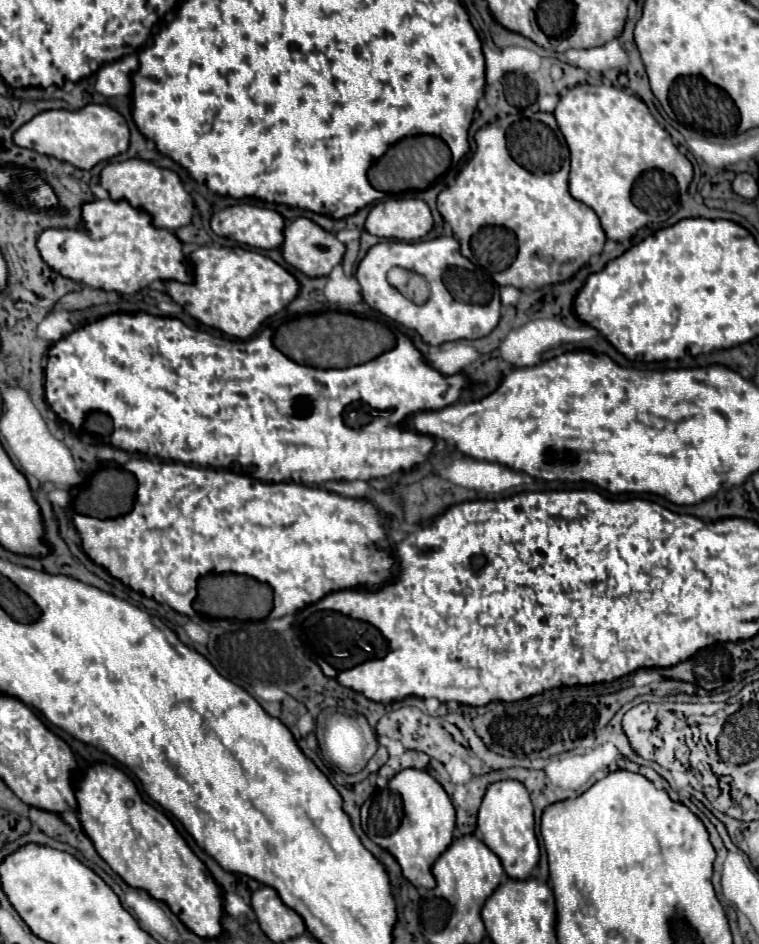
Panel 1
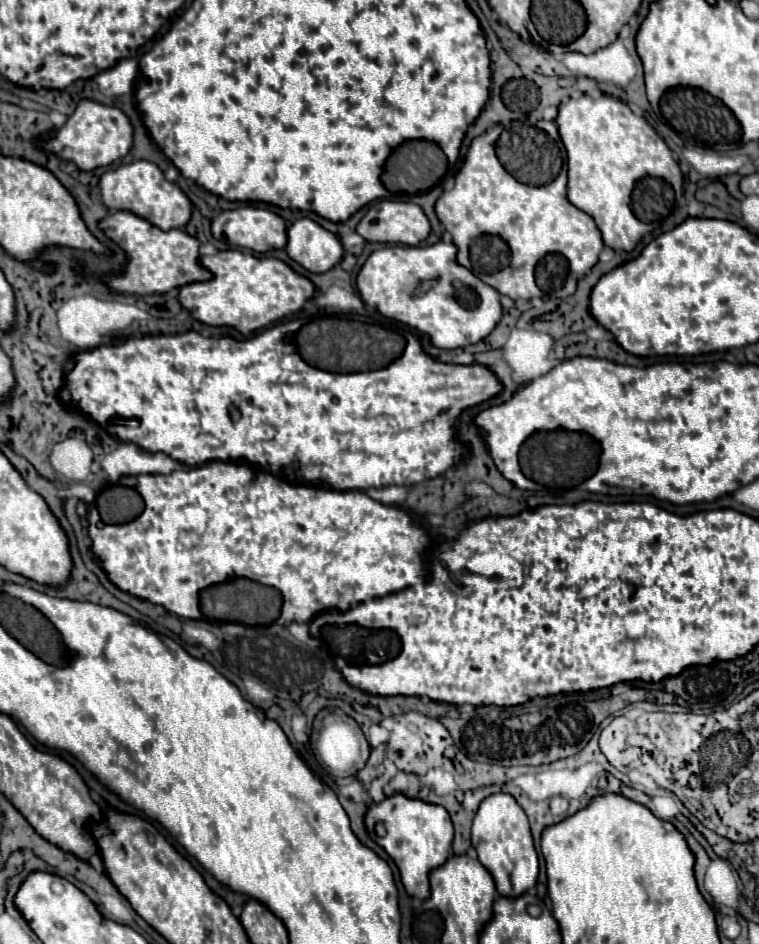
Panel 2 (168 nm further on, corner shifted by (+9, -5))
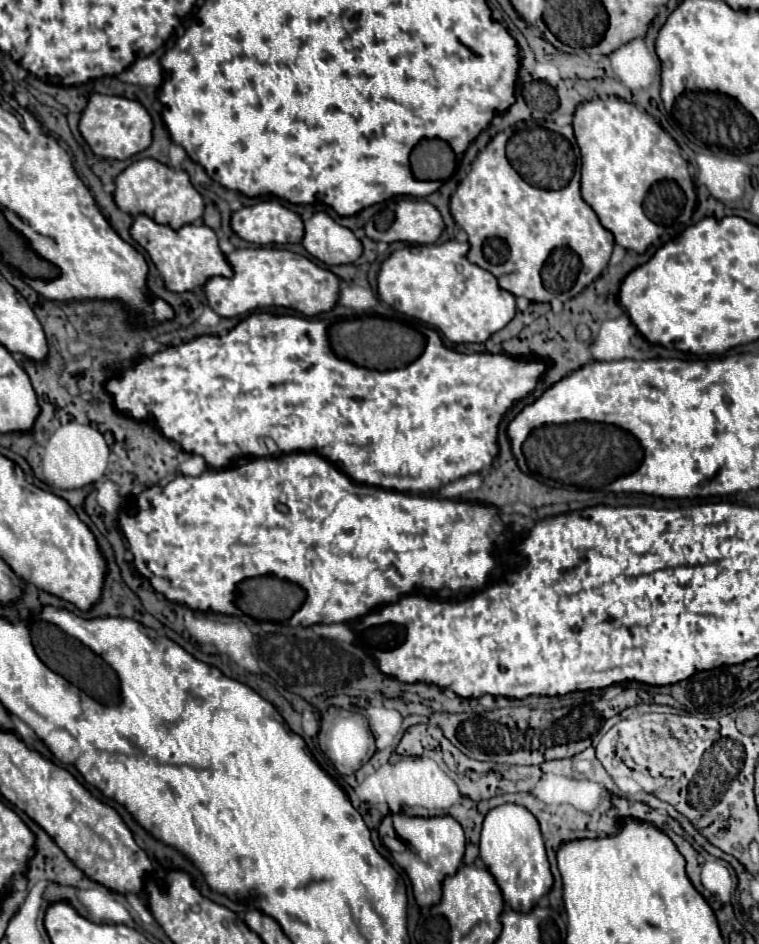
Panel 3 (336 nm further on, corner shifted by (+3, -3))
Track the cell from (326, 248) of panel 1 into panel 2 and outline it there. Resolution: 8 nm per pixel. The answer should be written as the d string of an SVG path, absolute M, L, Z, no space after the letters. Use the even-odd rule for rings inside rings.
M311 218L293 222L287 236L287 254L311 272L327 272L343 258L341 240Z

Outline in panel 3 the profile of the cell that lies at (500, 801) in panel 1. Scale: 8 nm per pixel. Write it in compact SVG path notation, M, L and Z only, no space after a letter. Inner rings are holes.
M501 804L487 812L481 828L481 858L487 870L493 872L509 908L533 908L553 884L539 822L525 806Z

